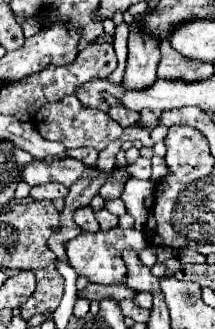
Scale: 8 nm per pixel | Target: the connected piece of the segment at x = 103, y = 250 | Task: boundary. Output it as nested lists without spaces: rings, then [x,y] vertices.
[[[114,227],[110,231],[96,231],[96,233],[80,233],[78,237],[70,239],[66,243],[66,257],[68,263],[74,267],[74,271],[82,277],[86,277],[90,283],[100,283],[100,285],[118,285],[126,277],[126,265],[122,261],[122,251],[124,249],[134,249],[142,251],[148,247],[148,241],[142,231],[138,229],[122,229]]]

